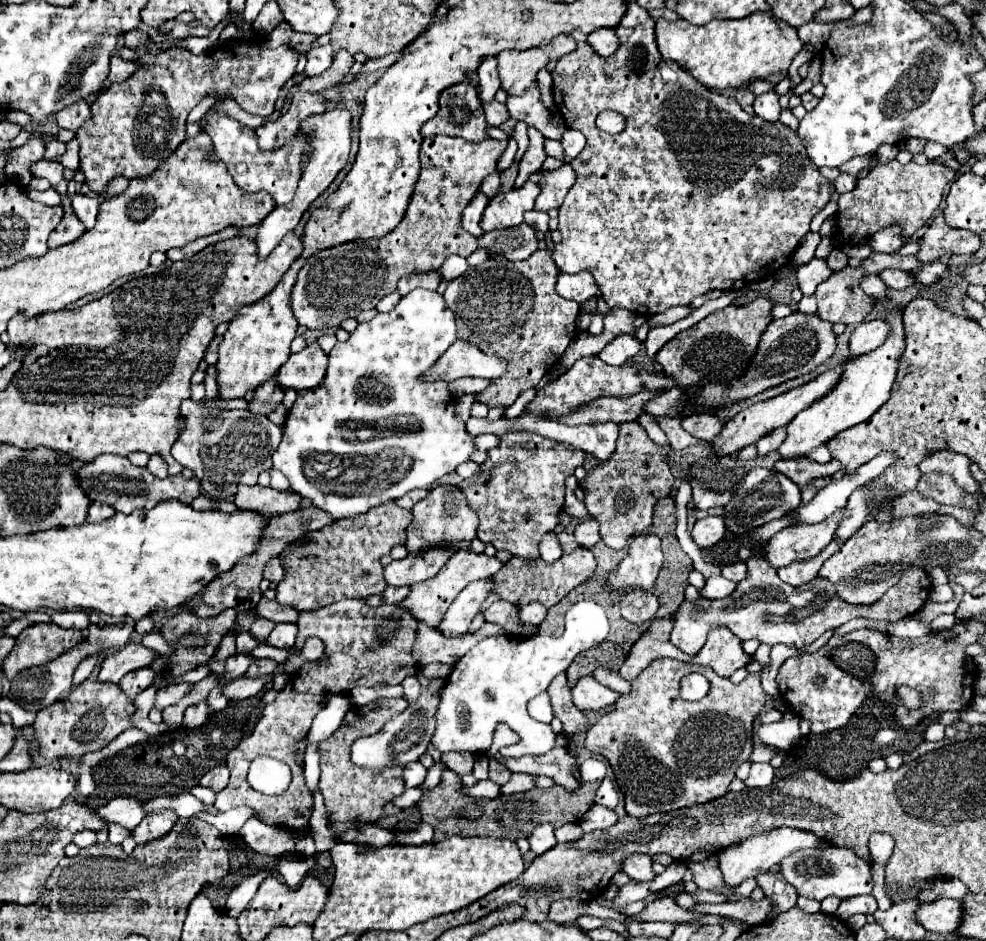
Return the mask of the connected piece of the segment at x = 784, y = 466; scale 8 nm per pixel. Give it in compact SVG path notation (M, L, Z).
M798 457L798 459L780 459L774 465L774 471L786 475L790 481L794 481L796 485L806 485L808 481L816 479L816 477L826 477L826 475L834 475L836 471L840 471L840 463L836 459L828 461L828 463L816 463L810 461L806 457Z

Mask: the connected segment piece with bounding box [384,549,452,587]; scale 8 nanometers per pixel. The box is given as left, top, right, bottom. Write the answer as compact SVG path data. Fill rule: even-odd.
M432 549L432 553L420 553L420 557L406 557L402 561L392 561L384 569L386 583L394 587L412 587L414 583L434 577L450 557L452 553Z

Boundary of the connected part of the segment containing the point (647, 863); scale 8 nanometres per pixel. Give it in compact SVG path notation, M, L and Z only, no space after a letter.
M644 855L628 857L628 861L624 861L624 873L634 881L652 881L656 877L652 871L652 859Z

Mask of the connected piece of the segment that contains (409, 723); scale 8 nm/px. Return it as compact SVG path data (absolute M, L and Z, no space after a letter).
M424 685L418 701L408 703L408 707L400 715L392 717L384 725L384 729L376 733L376 737L362 737L352 745L352 761L364 769L374 769L374 771L384 771L392 763L398 763L404 767L406 763L418 761L426 753L428 743L432 739L432 733L436 727L438 705L440 705L440 693L430 693Z

